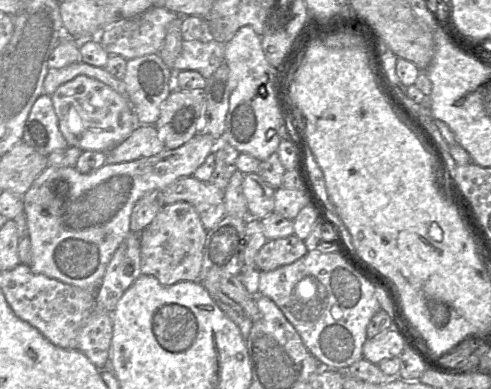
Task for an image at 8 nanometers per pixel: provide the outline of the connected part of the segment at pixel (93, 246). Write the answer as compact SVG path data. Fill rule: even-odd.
M197 133L193 138L191 138L188 142L183 144L182 146L175 148L175 149L164 149L160 153L150 156L150 157L143 157L137 160L133 160L130 162L123 162L123 163L105 163L102 167L98 168L97 170L83 174L80 173L75 166L73 167L56 167L56 166L47 166L39 176L34 180L31 187L27 190L27 192L23 195L23 203L24 203L24 216L27 223L28 233L30 236L31 241L31 252L32 252L32 259L29 264L29 268L35 274L42 274L49 278L56 279L61 281L65 284L69 284L75 287L78 287L83 290L87 291L97 291L98 287L101 284L102 278L106 271L106 268L119 247L119 245L123 242L123 240L128 236L131 232L130 230L130 219L132 210L138 200L140 200L144 195L152 190L163 190L177 179L181 177L188 177L193 176L195 170L203 164L206 157L211 153L215 153L215 148L218 146L218 141L214 139L209 134L200 134ZM58 181L65 181L69 184L68 192L66 195L62 195L62 191L59 186L57 186L56 182Z

